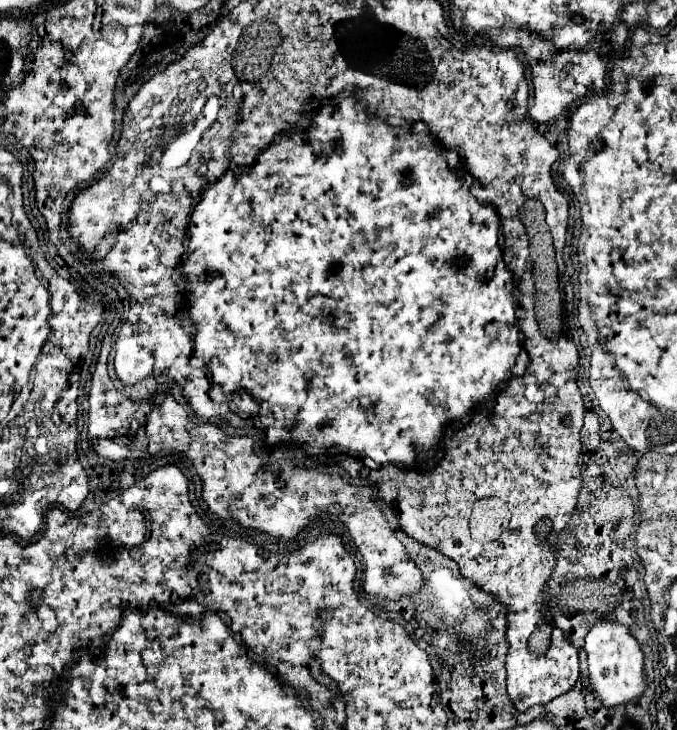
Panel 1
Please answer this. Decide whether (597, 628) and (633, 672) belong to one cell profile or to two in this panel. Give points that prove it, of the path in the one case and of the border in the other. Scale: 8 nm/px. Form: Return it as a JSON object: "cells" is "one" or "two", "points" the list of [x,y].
{"cells":"one","points":[[616,633],[625,658]]}

